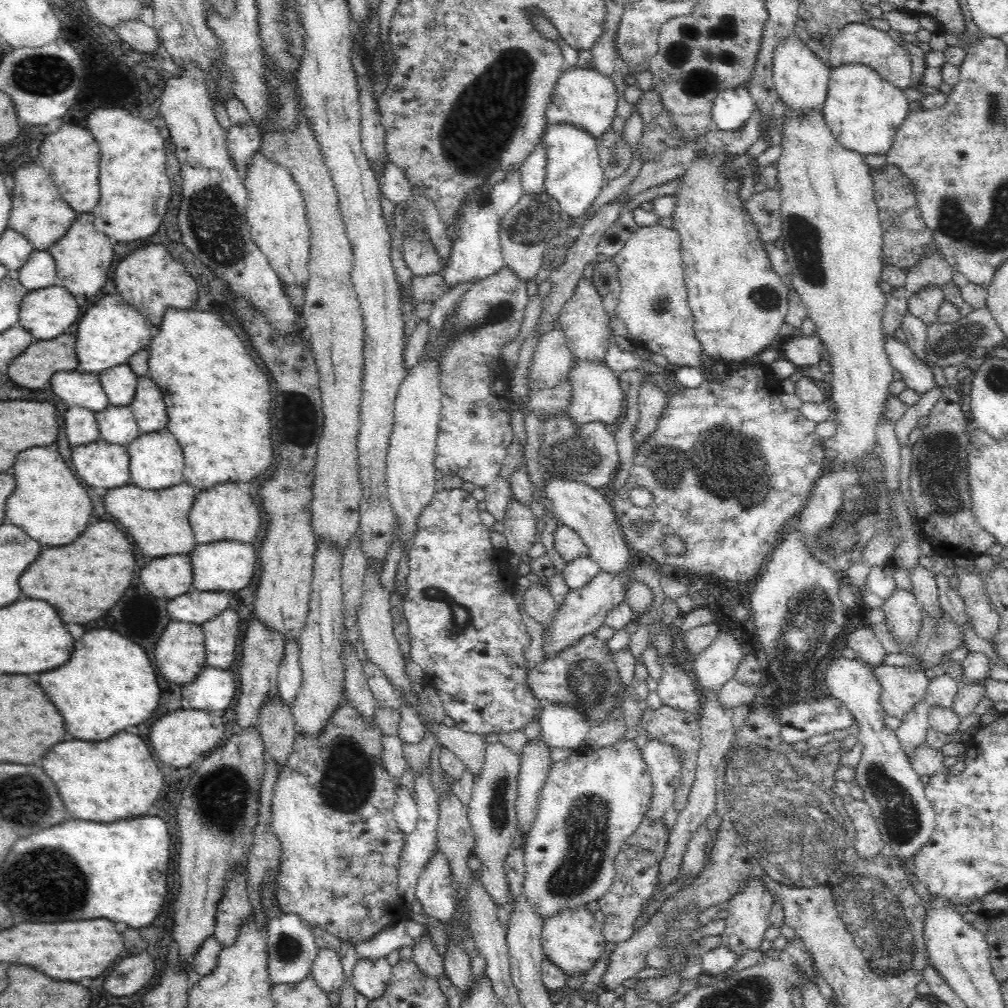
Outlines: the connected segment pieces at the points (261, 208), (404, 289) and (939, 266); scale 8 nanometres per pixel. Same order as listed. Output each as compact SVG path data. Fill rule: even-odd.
M258 151L252 154L247 164L246 175L242 178L248 194L248 203L245 209L250 235L260 251L267 257L271 267L276 271L279 279L286 287L305 287L308 282L308 259L311 255L311 232L306 217L306 206L300 188L296 185L286 167L273 163L267 156Z
M430 273L424 276L412 276L409 283L402 285L398 282L398 291L400 291L400 300L409 299L410 303L416 308L421 302L434 302L442 298L450 287L445 283L441 273Z
M930 242L922 254L922 260L906 271L904 287L909 296L926 287L940 287L943 290L943 286L952 281L953 271L935 242Z

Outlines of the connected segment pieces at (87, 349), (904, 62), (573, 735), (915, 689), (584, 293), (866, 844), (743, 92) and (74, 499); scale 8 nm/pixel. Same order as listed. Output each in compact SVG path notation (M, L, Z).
M118 292L106 293L84 312L76 328L75 351L78 369L97 375L108 368L124 364L132 355L146 349L153 336L147 318L130 306Z
M852 23L837 33L830 49L829 66L838 68L840 65L865 64L875 69L884 80L891 82L902 91L910 86L912 64L910 54L900 45L893 33L887 33L868 24Z
M546 703L541 713L541 736L550 748L575 748L580 750L591 726L584 720L580 709L568 705Z
M879 665L873 669L873 673L881 685L879 704L888 718L894 717L904 722L904 718L908 718L910 710L914 706L918 706L920 702L925 701L931 680L925 676L924 671L915 674L914 672L907 672L904 667Z
M580 279L577 281L572 298L561 308L557 319L557 330L564 334L566 347L572 352L574 361L600 361L605 364L606 351L612 335L609 320L605 314L599 292L591 281Z
M856 800L845 809L856 829L855 851L863 858L877 857L885 844L870 806L864 800Z
M746 86L723 89L713 100L713 126L724 132L736 132L747 123L754 111L755 104Z
M28 448L14 462L16 488L6 500L6 518L24 528L28 536L46 546L66 546L76 540L90 520L90 498L58 452L48 448Z

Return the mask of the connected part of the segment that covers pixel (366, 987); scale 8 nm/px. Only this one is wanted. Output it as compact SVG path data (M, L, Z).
M386 957L378 960L358 958L352 970L351 981L360 994L364 994L368 1000L374 1000L384 994L384 988L391 979L392 968Z

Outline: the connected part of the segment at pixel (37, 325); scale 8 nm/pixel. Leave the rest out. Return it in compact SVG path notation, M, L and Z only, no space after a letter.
M61 284L29 291L22 301L19 323L34 340L47 341L65 333L80 316L80 304Z

